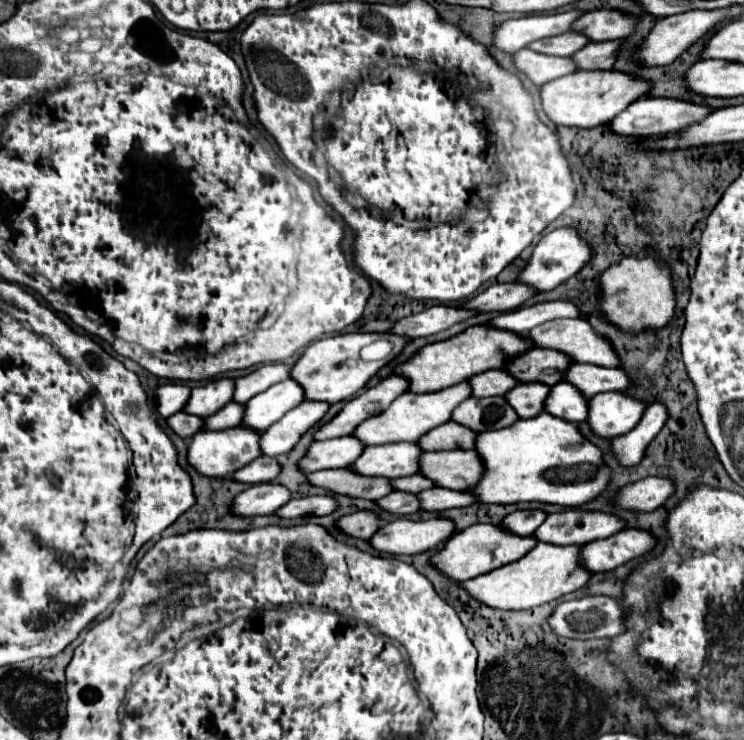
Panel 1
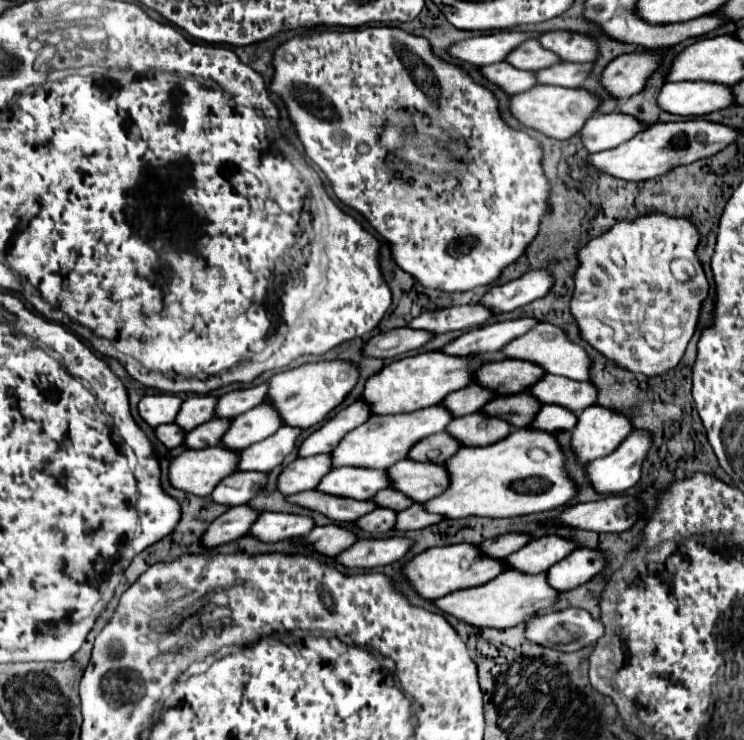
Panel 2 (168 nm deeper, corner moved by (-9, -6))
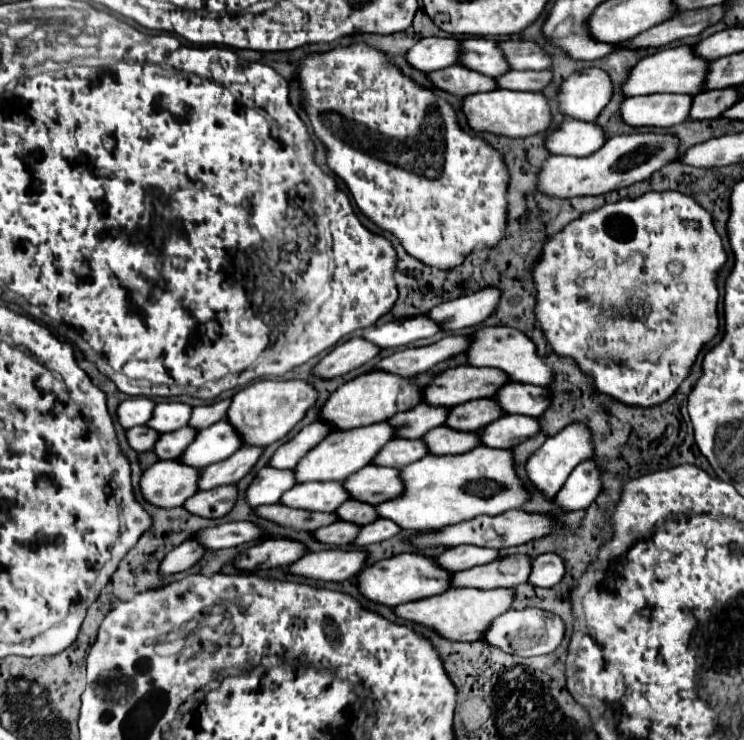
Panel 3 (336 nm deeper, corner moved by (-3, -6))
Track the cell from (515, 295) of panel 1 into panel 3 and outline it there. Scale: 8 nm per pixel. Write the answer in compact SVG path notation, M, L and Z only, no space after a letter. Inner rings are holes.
M429 314L403 318L395 322L387 322L383 326L371 326L363 330L363 338L371 340L373 344L381 348L397 348L411 344L419 338L431 338L435 332L439 332L441 326L429 318Z

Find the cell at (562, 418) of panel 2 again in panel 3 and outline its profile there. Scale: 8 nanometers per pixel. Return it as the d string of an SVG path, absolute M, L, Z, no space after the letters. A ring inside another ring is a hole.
M513 414L513 416L503 416L489 426L481 434L485 434L485 446L491 448L513 448L531 436L541 432L541 424L537 422L539 418L535 416L523 416L523 414Z

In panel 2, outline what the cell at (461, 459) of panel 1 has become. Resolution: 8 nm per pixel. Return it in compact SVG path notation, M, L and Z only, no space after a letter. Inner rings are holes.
M403 460L387 468L387 478L393 490L407 494L413 502L427 502L441 494L449 484L449 474L443 466L433 462Z

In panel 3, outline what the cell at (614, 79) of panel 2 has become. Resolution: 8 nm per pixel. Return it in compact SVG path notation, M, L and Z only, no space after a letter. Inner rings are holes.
M585 68L583 72L575 72L567 80L563 80L563 84L559 88L559 96L561 96L559 100L561 100L563 114L577 118L577 120L593 122L593 120L597 120L601 110L609 104L609 100L613 96L613 82L611 82L609 74L601 68Z

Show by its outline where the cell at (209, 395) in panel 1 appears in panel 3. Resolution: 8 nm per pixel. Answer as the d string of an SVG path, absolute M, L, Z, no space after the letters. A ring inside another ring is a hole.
M161 402L155 408L153 418L147 422L149 428L165 434L165 432L173 432L179 430L183 426L189 424L193 408L189 404L183 402Z

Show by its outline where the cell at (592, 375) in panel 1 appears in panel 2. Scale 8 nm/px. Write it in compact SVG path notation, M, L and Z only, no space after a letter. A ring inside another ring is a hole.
M545 374L531 388L527 388L527 392L531 392L533 398L539 398L539 404L557 404L573 414L593 406L597 398L597 388L591 382L575 382L553 374Z

